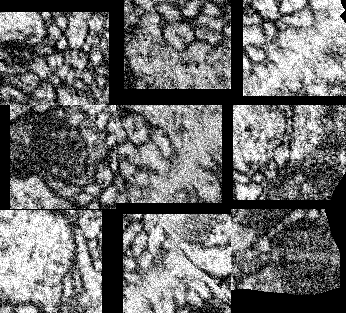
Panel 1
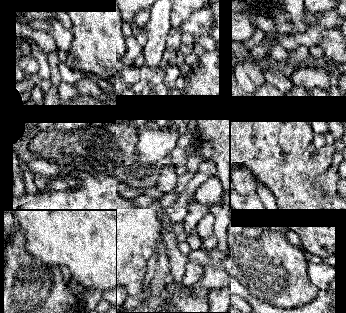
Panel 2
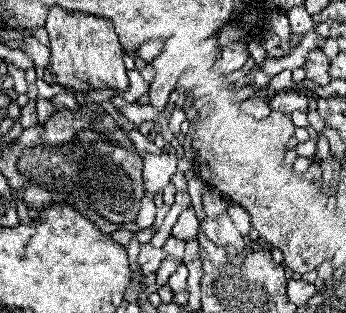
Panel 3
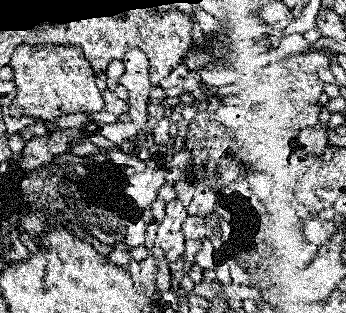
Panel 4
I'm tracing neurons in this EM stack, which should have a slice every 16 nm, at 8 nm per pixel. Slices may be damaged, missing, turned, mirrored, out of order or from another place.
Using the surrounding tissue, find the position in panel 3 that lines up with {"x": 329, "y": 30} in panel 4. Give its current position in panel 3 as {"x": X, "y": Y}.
{"x": 316, "y": 71}

